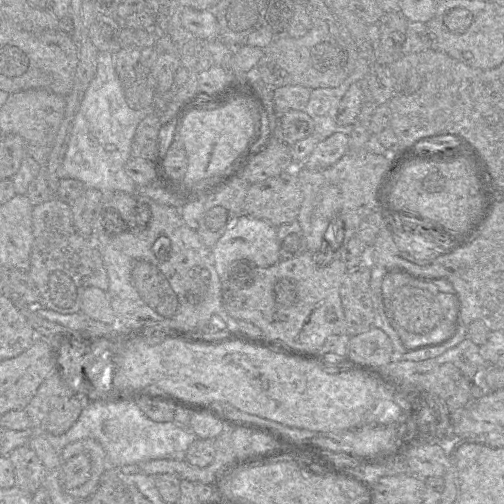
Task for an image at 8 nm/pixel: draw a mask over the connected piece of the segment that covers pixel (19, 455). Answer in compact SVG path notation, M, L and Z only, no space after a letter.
M28 445L16 447L8 455L15 476L15 486L31 493L36 492L44 482L46 468Z

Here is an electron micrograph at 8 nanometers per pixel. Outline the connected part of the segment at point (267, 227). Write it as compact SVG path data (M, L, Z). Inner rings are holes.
M244 213L240 215L211 249L214 266L221 281L229 279L229 268L237 261L248 261L253 267L261 268L267 268L279 262L281 259L276 229L277 227L266 221L253 218Z

